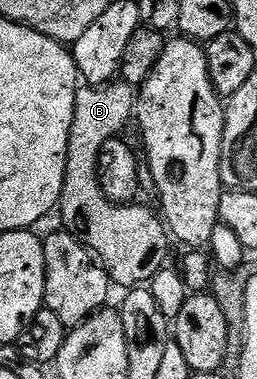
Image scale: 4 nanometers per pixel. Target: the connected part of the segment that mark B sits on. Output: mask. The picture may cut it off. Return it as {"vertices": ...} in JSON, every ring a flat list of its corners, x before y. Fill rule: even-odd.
{"vertices":[[110,81,104,85,85,85,78,90,77,96,75,97,75,117,71,121,71,137,67,141,67,169,65,170,65,180,63,181,63,191,61,193,61,201,59,204,59,215,61,211,60,226,68,231,69,234,76,237,82,245,88,247,90,252,95,256,97,262,105,268,105,272,109,275,110,280,112,280,116,286,118,283,119,286,125,287,124,289,140,288,142,285,148,284,156,271,161,270,163,266,163,260,161,260,161,231,163,235,162,220,160,218,157,218,158,220,153,219,152,213,145,207,137,207,138,205,113,204,104,197,104,194,100,189,100,183,97,180,97,162,99,161,103,145,105,145,109,139,118,138,118,136,122,134,120,131,123,130,128,123,130,126,134,115,135,91,134,88,130,87,129,84,124,81]]}

